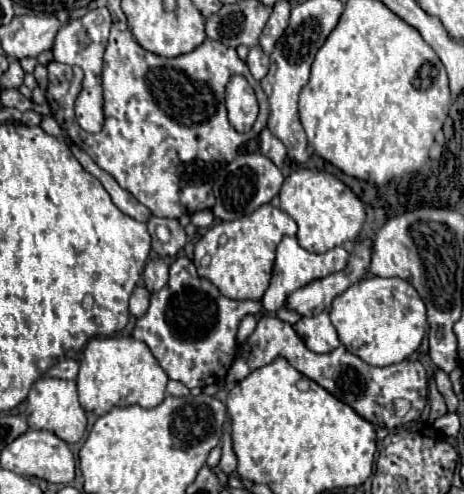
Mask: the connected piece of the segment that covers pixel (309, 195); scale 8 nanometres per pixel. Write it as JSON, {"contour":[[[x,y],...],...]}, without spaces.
{"contour":[[[301,168],[297,172],[291,172],[285,178],[279,198],[281,210],[287,212],[299,226],[297,230],[299,244],[315,254],[327,252],[335,246],[343,246],[345,242],[353,242],[367,218],[363,200],[337,176],[321,170]]]}

